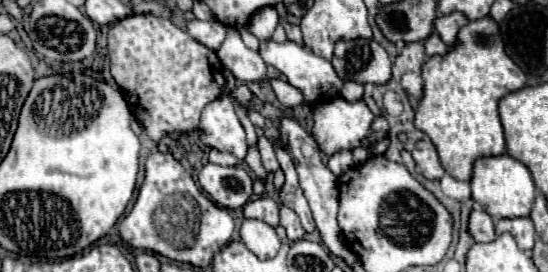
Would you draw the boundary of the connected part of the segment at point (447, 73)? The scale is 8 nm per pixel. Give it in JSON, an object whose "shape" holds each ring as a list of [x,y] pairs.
{"shape":[[[484,16],[482,20],[468,22],[460,28],[458,40],[446,56],[432,56],[428,62],[424,62],[422,78],[424,78],[424,94],[414,112],[414,126],[422,130],[426,136],[430,136],[432,144],[438,150],[444,170],[456,180],[468,182],[472,178],[472,164],[476,158],[506,152],[504,128],[498,116],[498,100],[508,92],[524,88],[526,74],[514,64],[514,60],[510,60],[510,56],[506,56],[498,22],[492,20],[490,16]]]}

